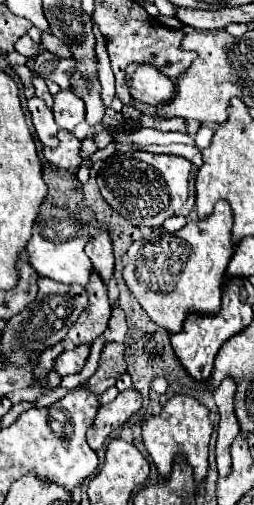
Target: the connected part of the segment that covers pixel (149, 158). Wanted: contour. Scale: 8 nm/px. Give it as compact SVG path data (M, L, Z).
M128 151L106 159L96 175L102 197L138 227L160 227L174 215L188 215L194 209L196 167L180 155L156 155L148 151Z

